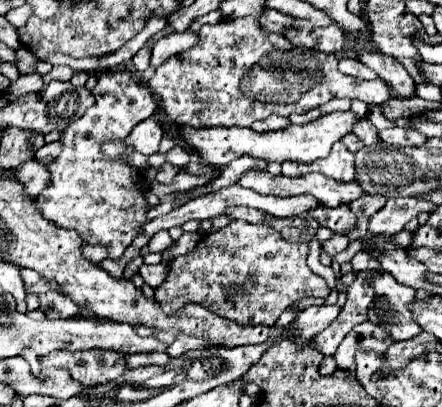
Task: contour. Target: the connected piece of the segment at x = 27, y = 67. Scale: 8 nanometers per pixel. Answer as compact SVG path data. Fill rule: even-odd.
M19 48L19 50L17 50L17 56L19 56L17 68L19 68L19 72L21 72L21 74L31 74L31 72L35 72L35 70L33 70L33 66L35 66L37 58L35 58L31 52L29 52L29 58L27 58L25 48Z

